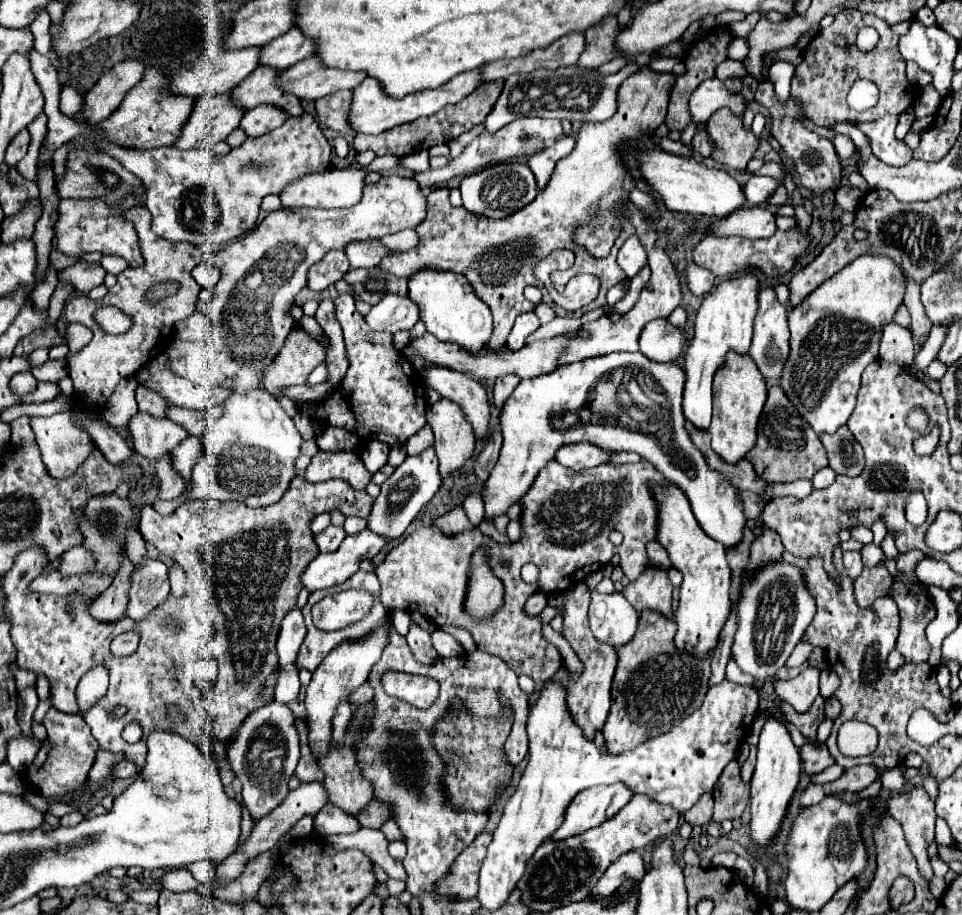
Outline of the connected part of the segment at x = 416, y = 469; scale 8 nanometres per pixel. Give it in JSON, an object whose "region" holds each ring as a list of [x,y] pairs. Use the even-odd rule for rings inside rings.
{"region":[[[432,447],[426,449],[422,455],[406,457],[406,461],[400,467],[396,467],[394,475],[386,483],[382,483],[382,491],[374,499],[374,505],[366,519],[368,521],[366,527],[378,535],[386,535],[386,539],[390,541],[396,541],[408,529],[408,525],[418,515],[418,511],[436,495],[440,485],[442,479],[438,475],[438,459]]]}

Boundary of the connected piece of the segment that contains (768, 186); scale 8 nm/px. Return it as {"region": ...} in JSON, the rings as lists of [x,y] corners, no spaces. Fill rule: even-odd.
{"region":[[[750,177],[750,181],[744,185],[746,201],[750,201],[750,205],[764,205],[776,187],[778,181],[772,177]]]}

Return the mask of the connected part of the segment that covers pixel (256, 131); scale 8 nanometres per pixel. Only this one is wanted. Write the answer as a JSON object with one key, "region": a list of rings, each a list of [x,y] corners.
{"region":[[[262,105],[262,107],[254,107],[244,113],[240,121],[240,129],[246,133],[246,137],[260,137],[280,127],[286,119],[288,115],[282,109]]]}

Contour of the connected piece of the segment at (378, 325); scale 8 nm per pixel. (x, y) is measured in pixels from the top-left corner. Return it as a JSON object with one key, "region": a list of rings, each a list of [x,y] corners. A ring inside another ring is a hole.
{"region":[[[388,295],[370,309],[364,321],[372,331],[410,331],[410,325],[418,323],[418,307],[408,297]]]}

